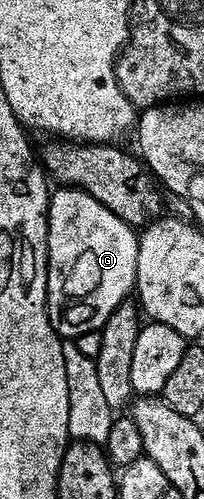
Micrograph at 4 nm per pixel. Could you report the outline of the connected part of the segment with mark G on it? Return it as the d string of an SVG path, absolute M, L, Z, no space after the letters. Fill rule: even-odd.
M57 186L48 196L48 320L56 334L75 340L82 333L99 331L110 313L133 294L138 269L139 234L122 221L102 201L94 201L90 193L79 187Z

